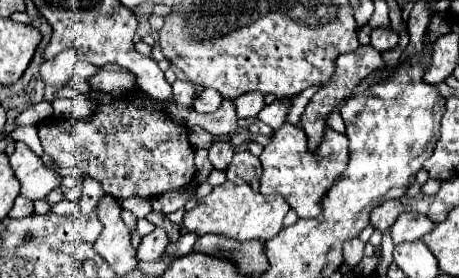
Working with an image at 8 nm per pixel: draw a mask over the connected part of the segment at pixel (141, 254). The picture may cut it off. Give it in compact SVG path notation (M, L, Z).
M155 229L153 233L149 233L147 237L141 239L141 245L137 249L137 259L139 261L157 261L165 247L169 245L169 239L165 235L165 229Z

